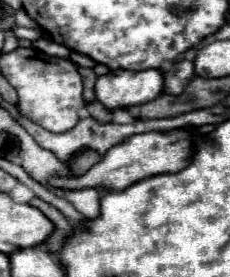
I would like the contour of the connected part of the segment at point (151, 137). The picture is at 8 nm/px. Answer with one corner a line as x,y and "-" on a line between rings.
172,130
172,132
146,132
146,134
136,134
126,138
122,144
116,144
102,156
98,164
94,164
86,174
82,176
52,176
48,184
58,190
84,190
84,188
94,188
94,190
124,190
132,186
138,180
156,176
156,174
174,174
180,172
192,158
192,130

